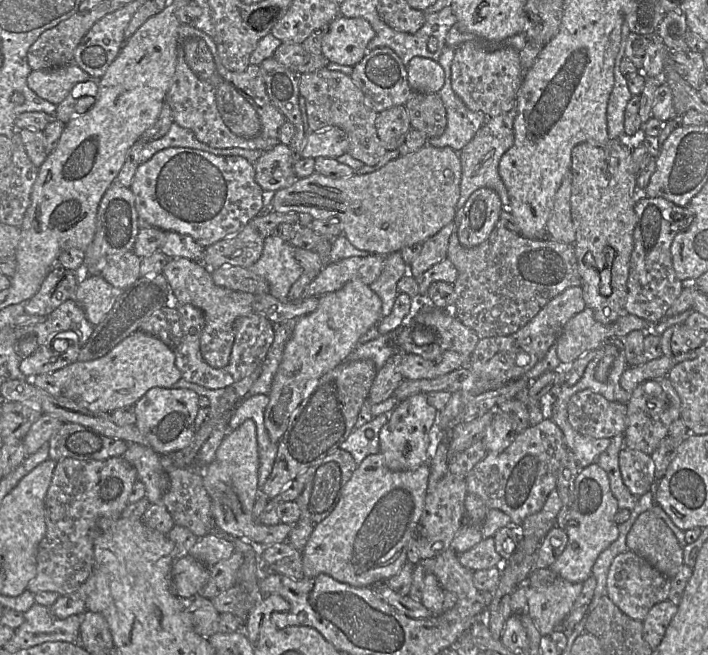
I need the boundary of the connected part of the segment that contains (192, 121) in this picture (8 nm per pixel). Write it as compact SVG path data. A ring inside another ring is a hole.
M190 24L179 26L176 69L165 102L171 108L175 123L191 130L200 142L217 149L271 150L280 143L279 129L286 121L269 99L260 66L249 64L241 73L227 70L221 63L214 40Z

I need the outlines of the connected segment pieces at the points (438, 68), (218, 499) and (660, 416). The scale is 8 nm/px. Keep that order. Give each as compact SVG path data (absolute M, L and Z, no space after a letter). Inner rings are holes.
M414 57L407 65L408 83L413 91L438 93L444 85L444 70L438 61Z
M247 419L221 441L213 461L204 469L203 485L211 499L211 512L216 527L258 547L264 547L286 541L292 525L279 522L267 526L254 519L252 510L259 492L258 470L256 425L253 420Z
M667 376L646 380L631 393L627 404L624 445L651 455L667 437L670 425L681 417L681 400Z

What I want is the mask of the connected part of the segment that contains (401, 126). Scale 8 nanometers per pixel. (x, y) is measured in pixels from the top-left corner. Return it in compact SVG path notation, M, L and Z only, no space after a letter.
M397 105L379 112L376 130L387 151L396 150L410 130L410 119L406 107Z

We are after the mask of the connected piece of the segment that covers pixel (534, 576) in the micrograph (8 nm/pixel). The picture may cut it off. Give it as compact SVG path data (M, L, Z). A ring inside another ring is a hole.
M535 568L525 584L528 586L526 613L531 617L542 636L561 628L583 587L583 583L572 583L564 580L555 575L549 568Z

